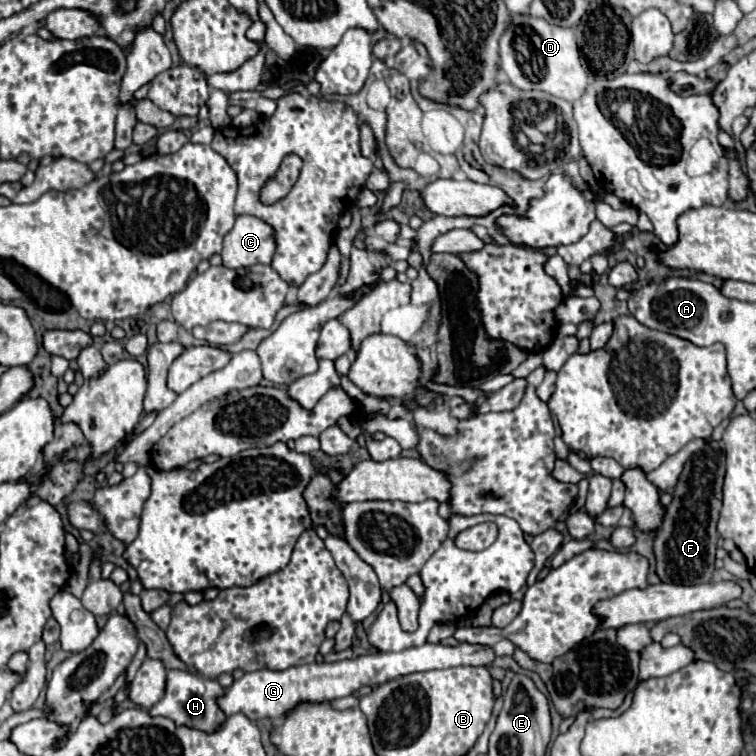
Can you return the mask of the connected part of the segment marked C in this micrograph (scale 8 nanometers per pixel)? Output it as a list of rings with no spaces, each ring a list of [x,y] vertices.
[[[238,215],[234,229],[224,237],[222,259],[230,269],[270,263],[276,251],[274,229],[252,215]]]

